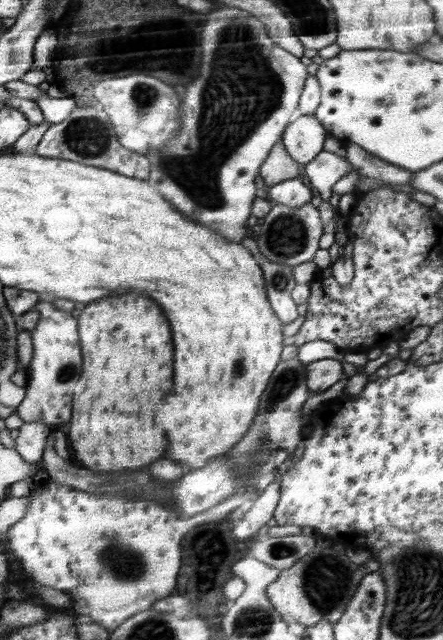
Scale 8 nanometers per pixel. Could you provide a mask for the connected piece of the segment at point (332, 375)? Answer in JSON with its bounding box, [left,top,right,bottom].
[307,359,344,394]

